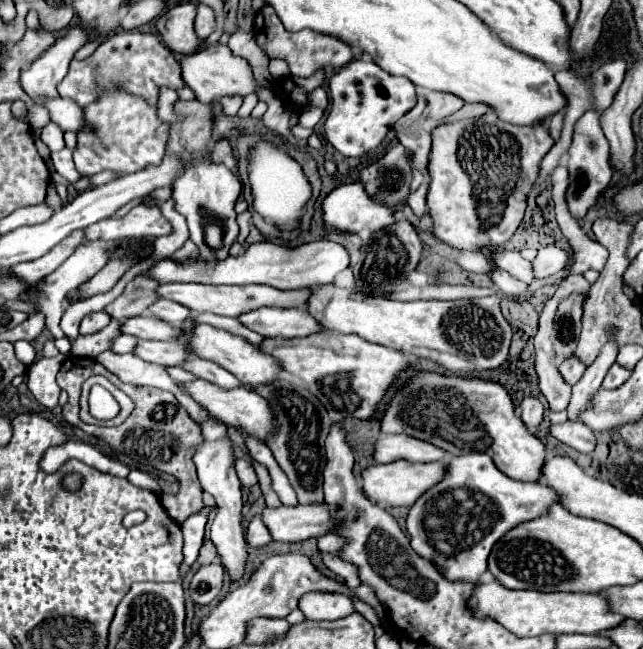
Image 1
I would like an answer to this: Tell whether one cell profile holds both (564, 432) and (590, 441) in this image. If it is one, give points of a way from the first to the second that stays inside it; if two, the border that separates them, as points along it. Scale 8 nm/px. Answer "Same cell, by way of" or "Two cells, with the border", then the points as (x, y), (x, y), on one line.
Same cell, by way of (587, 444)

